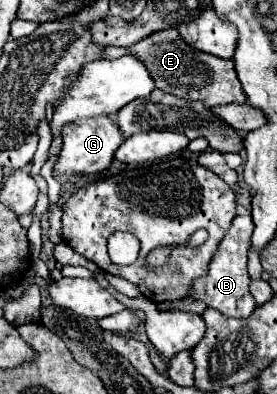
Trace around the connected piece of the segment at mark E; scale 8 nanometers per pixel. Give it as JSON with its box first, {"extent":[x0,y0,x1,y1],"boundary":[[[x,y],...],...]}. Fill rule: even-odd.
{"extent":[128,27,246,107],"boundary":[[[176,27],[156,31],[142,41],[134,43],[128,47],[128,51],[138,57],[146,69],[150,71],[156,89],[166,91],[176,97],[186,97],[186,99],[200,99],[206,107],[214,105],[226,105],[226,103],[244,103],[246,95],[242,93],[240,81],[234,73],[234,63],[202,53],[198,49],[192,49],[186,45],[178,33]]]}

